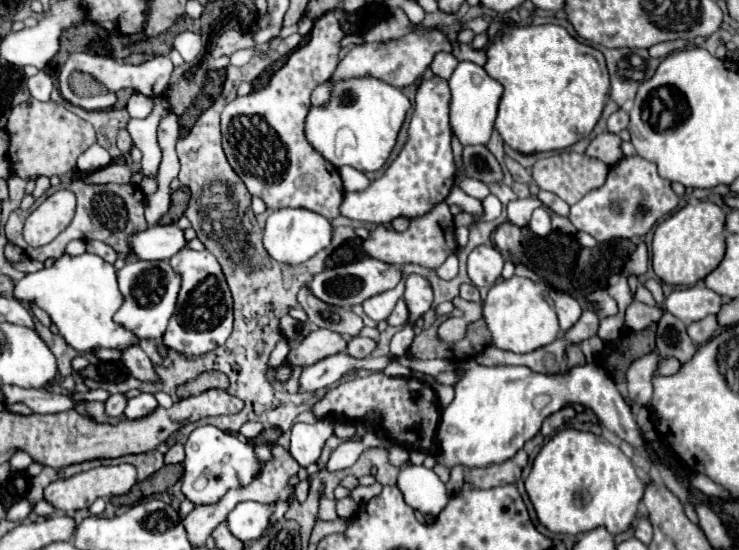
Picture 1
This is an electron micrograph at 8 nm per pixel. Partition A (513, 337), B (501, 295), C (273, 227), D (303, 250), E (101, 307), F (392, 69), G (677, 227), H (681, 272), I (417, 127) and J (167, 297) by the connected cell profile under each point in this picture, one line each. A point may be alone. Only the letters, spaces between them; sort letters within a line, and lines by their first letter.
A B
C D
E
F
G H
I
J

